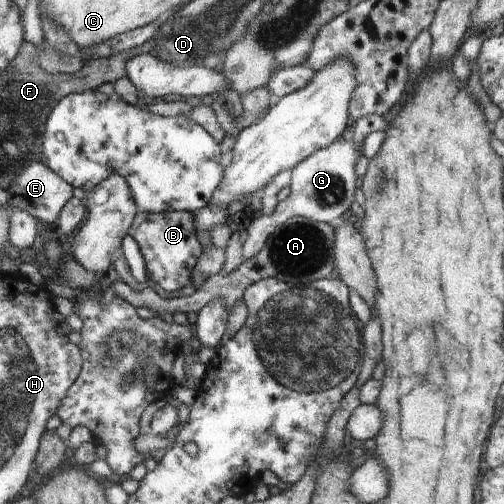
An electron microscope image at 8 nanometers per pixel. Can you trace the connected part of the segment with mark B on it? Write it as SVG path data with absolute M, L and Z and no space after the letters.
M184 210L170 212L140 211L128 234L136 239L145 262L147 280L152 280L163 292L174 292L190 284L192 269L201 254L196 236L194 215Z

